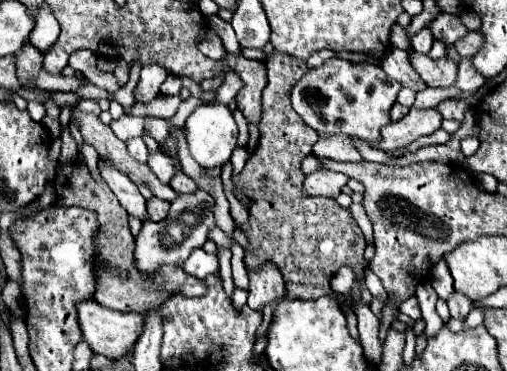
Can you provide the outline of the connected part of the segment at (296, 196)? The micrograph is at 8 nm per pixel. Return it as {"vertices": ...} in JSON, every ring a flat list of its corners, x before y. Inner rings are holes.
{"vertices":[[273,50,265,62,269,84,263,90,263,118,259,124,259,146,247,160,243,172,235,178,235,184,249,198,249,224,243,226,249,236,249,248,245,250,247,268,255,268,267,260,275,262,283,272,289,298,321,298,331,294,331,278,335,272,349,264,357,272,357,282,351,290,349,304,359,296,359,282,363,280,363,252,365,238,351,218,349,210,335,204,331,198,305,196,301,184,305,174,301,172,301,160,311,154,313,144,319,140,317,130,307,126,299,114,291,108,291,86,307,70,305,62]]}

